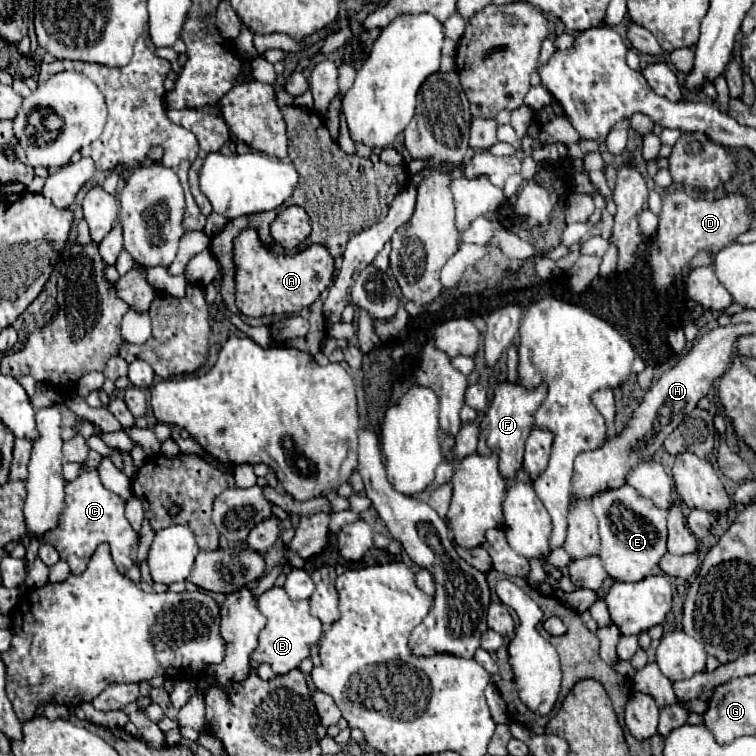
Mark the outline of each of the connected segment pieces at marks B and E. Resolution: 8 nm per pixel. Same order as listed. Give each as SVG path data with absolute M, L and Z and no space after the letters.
M272 587L258 599L258 611L268 619L258 637L258 663L268 663L276 675L284 675L310 657L310 647L322 635L322 623L308 609L308 601L292 601L282 587Z
M628 485L596 493L592 497L592 509L600 525L600 557L606 573L616 581L632 583L648 577L666 553L666 511L656 509L652 501L640 497Z

